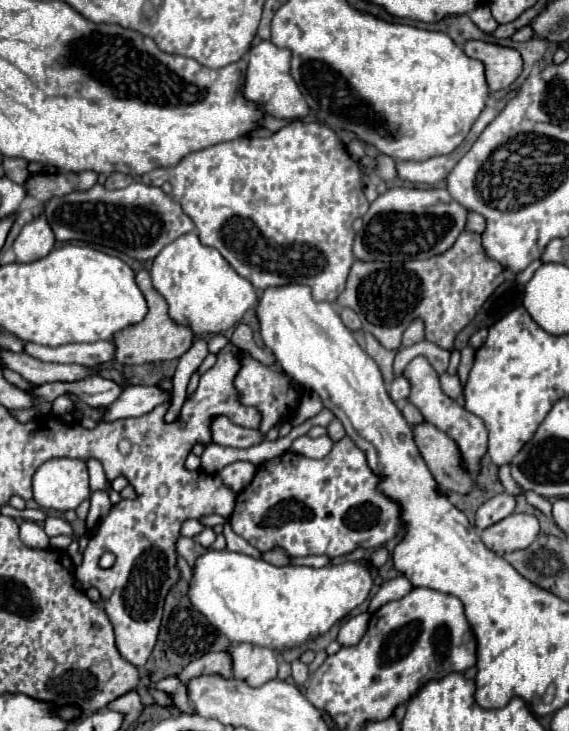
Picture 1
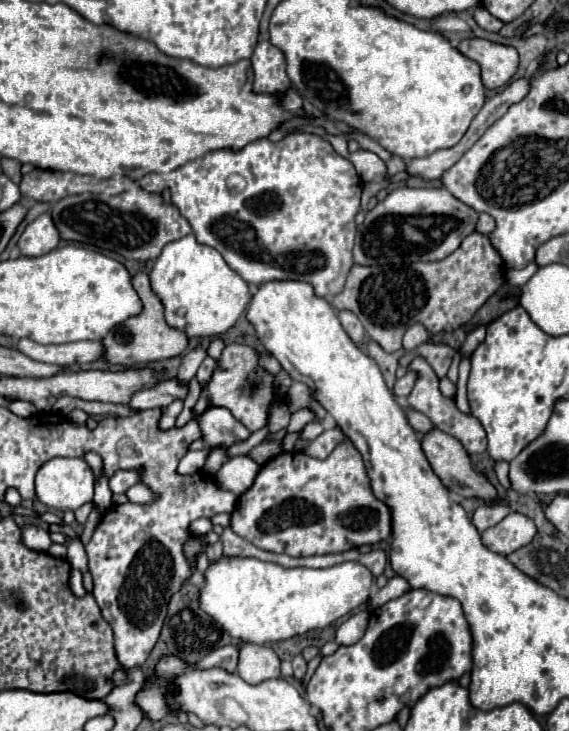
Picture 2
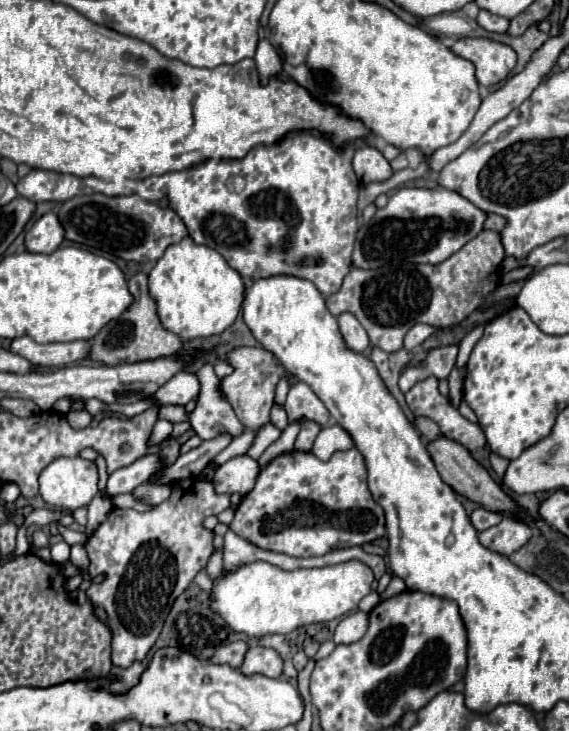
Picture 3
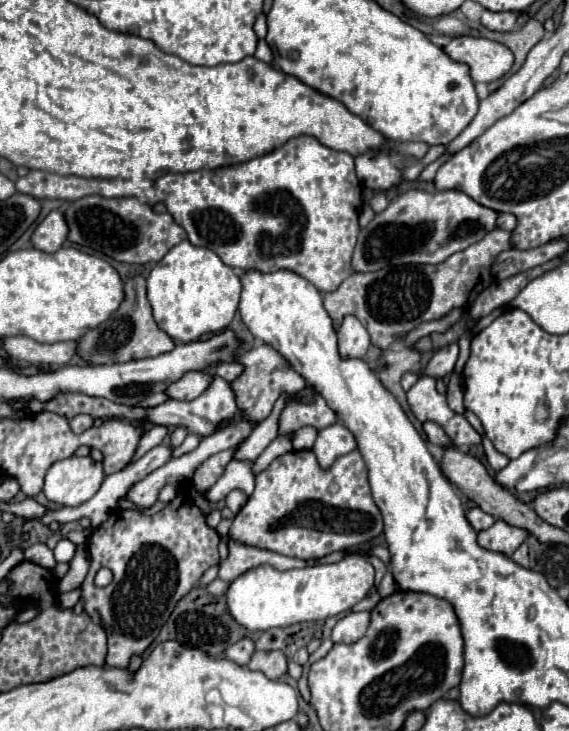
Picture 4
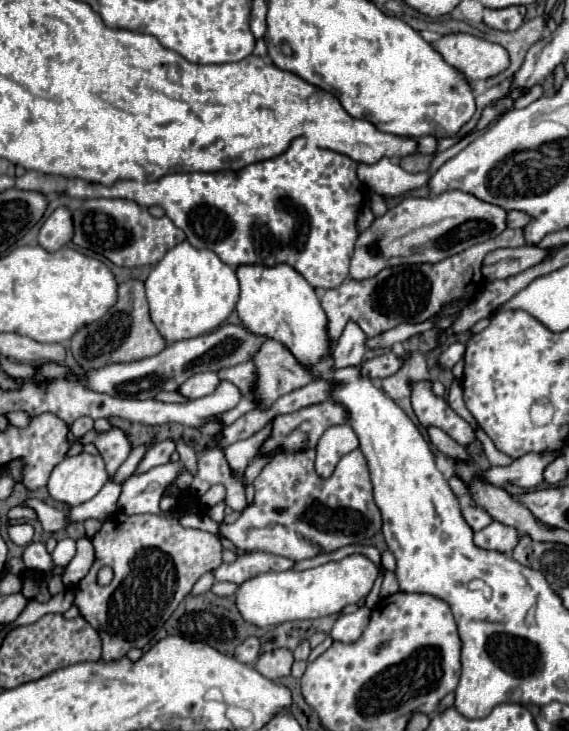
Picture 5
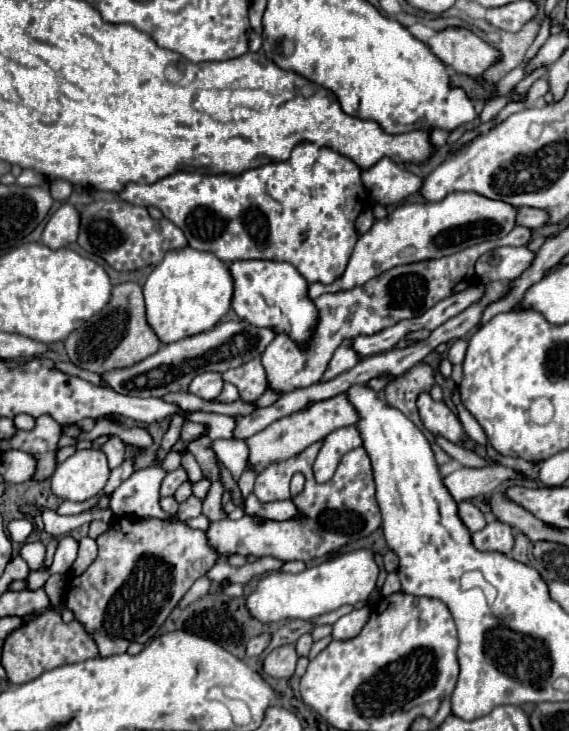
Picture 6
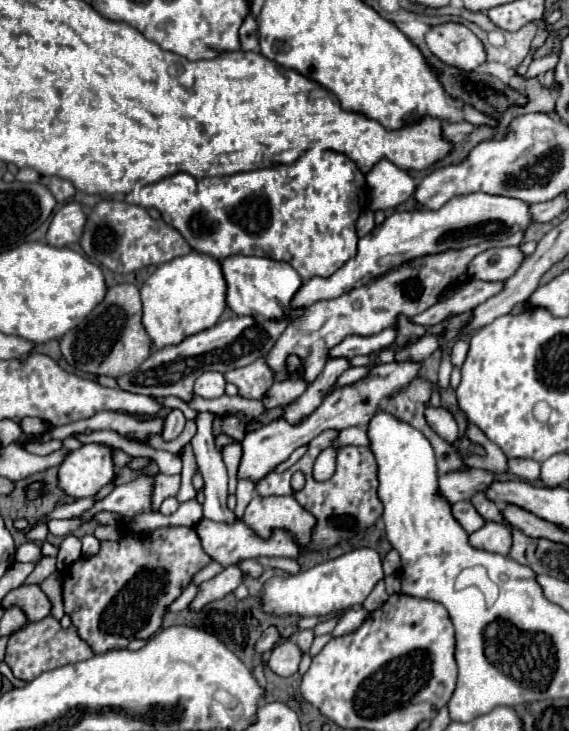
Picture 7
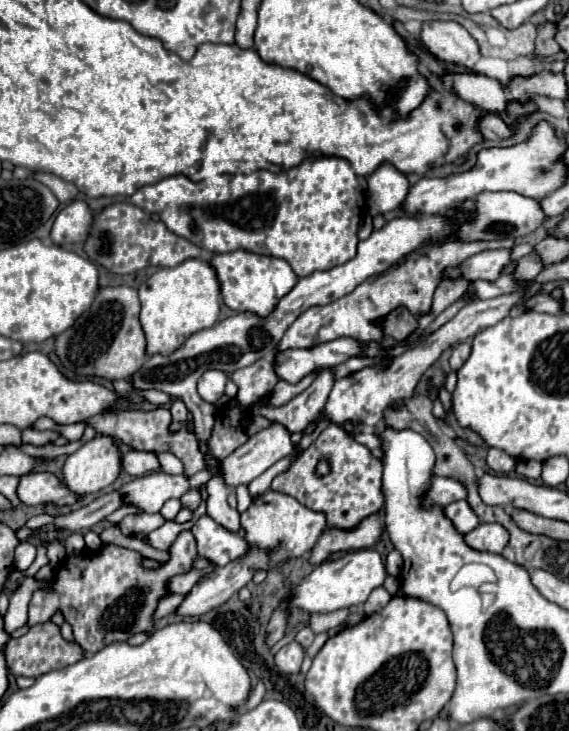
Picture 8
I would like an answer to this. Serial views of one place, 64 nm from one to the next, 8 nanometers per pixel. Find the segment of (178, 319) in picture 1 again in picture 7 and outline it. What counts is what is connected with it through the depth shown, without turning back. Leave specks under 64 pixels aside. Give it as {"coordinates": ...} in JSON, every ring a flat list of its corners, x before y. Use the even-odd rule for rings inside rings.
{"coordinates":[[196,250,174,258,156,268,156,272,140,288,142,296,142,324,152,340,152,350,180,344,186,336,214,326,226,306,226,282,220,262]]}

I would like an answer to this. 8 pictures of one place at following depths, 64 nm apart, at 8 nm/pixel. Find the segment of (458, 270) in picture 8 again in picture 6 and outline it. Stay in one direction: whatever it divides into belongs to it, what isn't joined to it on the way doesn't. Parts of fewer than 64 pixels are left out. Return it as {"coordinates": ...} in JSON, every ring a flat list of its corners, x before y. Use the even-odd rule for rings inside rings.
{"coordinates":[[526,246,494,248,478,258,474,270,476,270,476,276,484,284,494,282,494,280,508,282,508,280,518,278,530,266,530,260,534,260,534,254]]}

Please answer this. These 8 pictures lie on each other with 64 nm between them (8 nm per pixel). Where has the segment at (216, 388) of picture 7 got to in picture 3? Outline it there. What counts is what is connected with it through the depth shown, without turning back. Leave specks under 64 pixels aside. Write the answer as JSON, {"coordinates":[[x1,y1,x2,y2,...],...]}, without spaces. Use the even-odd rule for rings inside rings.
{"coordinates":[[178,372,170,382,166,382,154,398,160,400,160,404,188,404,190,400,196,400,200,394,200,382,194,372]]}

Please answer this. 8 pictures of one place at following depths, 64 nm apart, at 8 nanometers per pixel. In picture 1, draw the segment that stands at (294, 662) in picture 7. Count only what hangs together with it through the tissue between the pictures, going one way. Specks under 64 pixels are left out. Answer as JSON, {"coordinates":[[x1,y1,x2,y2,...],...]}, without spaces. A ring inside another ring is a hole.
{"coordinates":[[232,644,228,648,234,660,234,678,250,686,262,686,278,674,278,660,272,648,256,644]]}

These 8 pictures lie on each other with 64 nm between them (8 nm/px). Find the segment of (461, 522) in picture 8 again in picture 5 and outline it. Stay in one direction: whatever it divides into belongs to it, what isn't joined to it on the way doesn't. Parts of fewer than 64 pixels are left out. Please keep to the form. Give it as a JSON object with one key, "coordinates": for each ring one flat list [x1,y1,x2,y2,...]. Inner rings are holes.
{"coordinates":[[468,506,468,508,464,508,464,510,462,510,462,516,464,516,464,520,468,522,468,526,470,526,474,532,480,532,482,528,486,528,486,526,492,522,492,518,488,516,488,512,482,510,482,508,478,508,478,506]]}

